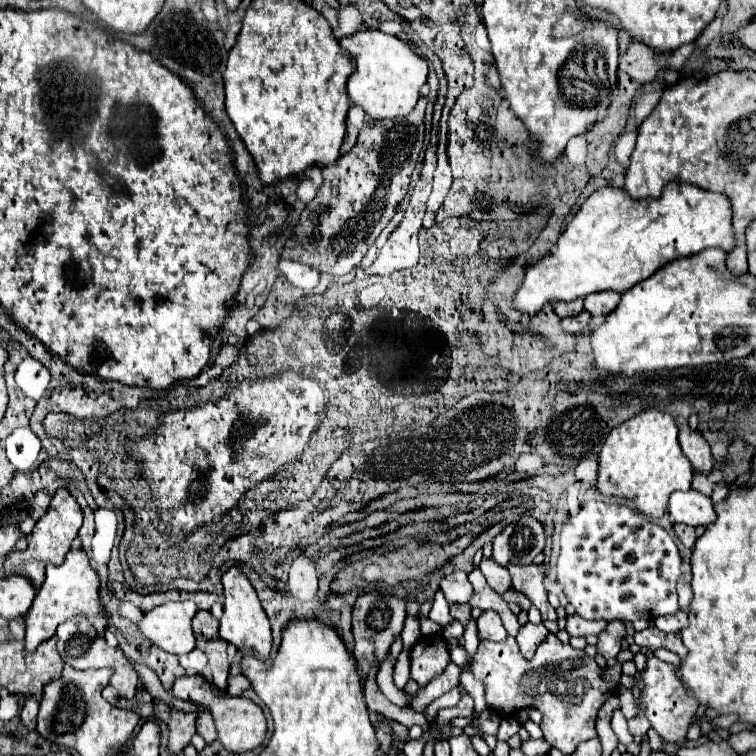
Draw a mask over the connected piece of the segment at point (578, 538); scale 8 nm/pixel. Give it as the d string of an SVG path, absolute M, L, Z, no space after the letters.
M589 502L563 524L560 535L560 554L557 560L557 580L563 586L565 596L575 606L577 614L585 620L625 620L633 622L639 618L655 620L663 614L679 610L675 584L681 576L681 556L673 538L657 524L653 524L641 512L629 510L617 504Z

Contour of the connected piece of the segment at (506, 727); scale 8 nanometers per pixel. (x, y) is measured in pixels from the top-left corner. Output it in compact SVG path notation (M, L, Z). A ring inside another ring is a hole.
M507 716L507 718L503 718L503 722L497 730L497 738L499 740L509 740L513 734L519 732L519 728L521 728L521 724L513 716Z

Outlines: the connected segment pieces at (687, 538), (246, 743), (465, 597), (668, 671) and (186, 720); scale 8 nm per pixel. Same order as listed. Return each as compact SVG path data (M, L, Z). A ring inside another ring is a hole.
M673 524L673 530L675 530L675 536L683 542L685 548L693 548L693 544L695 544L695 540L697 540L693 526L687 526L687 524Z
M211 694L205 702L211 708L219 742L231 752L247 752L261 746L267 724L261 706L245 696L221 696Z
M455 570L453 574L445 576L441 580L441 590L443 590L447 602L451 602L451 604L469 604L471 596L473 596L473 586L467 580L467 572L463 572L463 570Z
M651 656L647 660L647 668L643 672L645 690L641 692L641 702L645 704L645 712L641 712L641 714L651 722L653 730L657 730L667 742L681 742L681 740L685 740L687 728L689 728L697 708L699 708L699 702L687 694L685 686L675 676L677 668L679 666L667 664L667 662L659 660L657 656Z
M179 710L171 712L167 720L171 752L181 752L191 742L191 736L195 734L195 720L197 712L179 712Z

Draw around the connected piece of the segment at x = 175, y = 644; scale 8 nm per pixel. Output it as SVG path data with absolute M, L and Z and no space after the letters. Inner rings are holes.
M167 602L145 612L139 630L155 646L171 654L187 654L195 648L191 620L197 614L195 602Z

